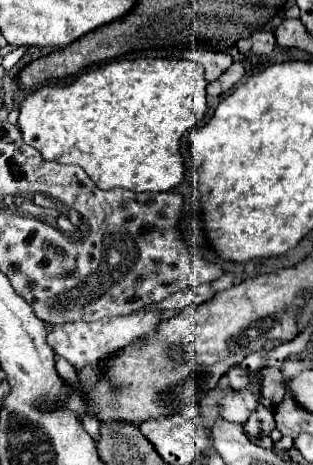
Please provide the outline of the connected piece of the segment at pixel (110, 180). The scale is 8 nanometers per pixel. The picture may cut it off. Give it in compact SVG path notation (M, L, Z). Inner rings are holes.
M114 60L80 74L72 84L48 84L26 96L20 104L18 126L24 142L36 148L44 160L84 168L102 190L126 188L134 192L168 192L184 178L180 138L204 118L206 84L204 70L190 60Z

